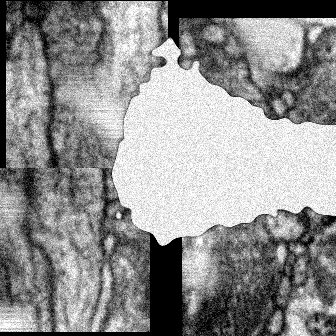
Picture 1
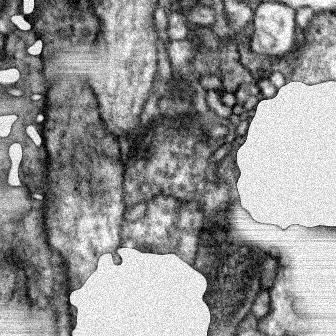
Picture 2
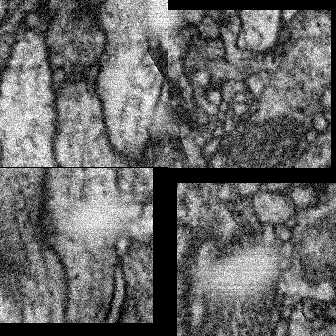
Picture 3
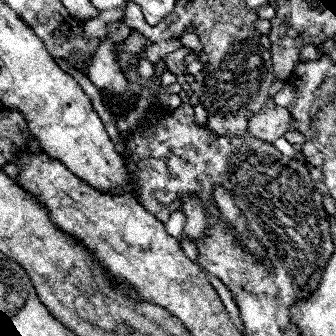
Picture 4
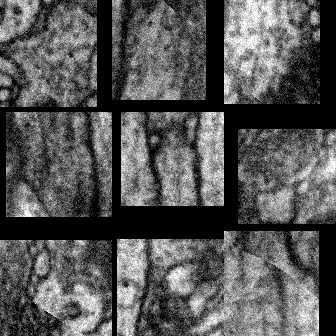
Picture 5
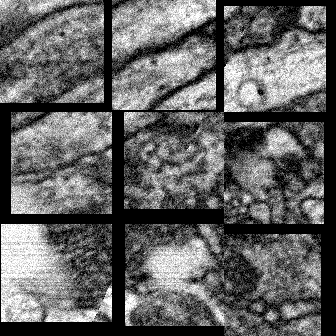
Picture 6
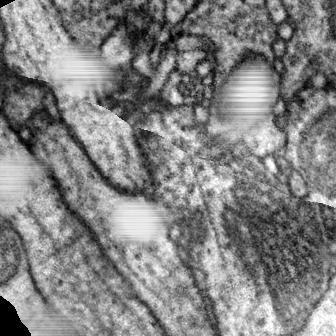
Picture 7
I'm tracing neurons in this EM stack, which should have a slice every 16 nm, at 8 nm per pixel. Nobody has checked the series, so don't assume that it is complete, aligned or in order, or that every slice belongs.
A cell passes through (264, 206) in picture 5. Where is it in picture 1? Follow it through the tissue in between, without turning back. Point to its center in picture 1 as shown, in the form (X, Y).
(289, 226)

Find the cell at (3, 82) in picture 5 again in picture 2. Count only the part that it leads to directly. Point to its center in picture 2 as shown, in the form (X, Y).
(247, 90)

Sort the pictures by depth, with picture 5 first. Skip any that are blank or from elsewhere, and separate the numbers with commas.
5, 7, 6, 4, 3, 1, 2

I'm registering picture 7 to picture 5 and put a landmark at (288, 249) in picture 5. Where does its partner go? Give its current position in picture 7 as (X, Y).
(107, 184)

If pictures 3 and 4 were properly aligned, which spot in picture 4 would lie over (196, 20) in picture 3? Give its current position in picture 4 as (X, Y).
(102, 33)

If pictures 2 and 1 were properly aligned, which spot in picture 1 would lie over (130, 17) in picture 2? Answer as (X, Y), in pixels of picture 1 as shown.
(135, 17)

